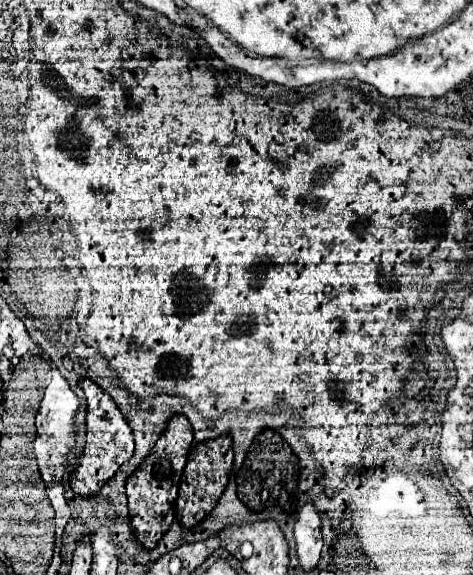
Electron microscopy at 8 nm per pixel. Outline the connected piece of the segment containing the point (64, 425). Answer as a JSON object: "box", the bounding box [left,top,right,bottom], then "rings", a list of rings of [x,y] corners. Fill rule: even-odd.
{"box":[23,363,79,538],"rings":[[[51,363],[51,379],[49,379],[49,385],[45,387],[45,391],[43,391],[43,399],[41,399],[41,405],[39,405],[39,409],[35,413],[35,421],[33,421],[35,437],[25,447],[23,457],[33,459],[33,465],[41,467],[41,479],[45,479],[45,491],[49,491],[49,507],[53,509],[53,531],[56,529],[56,533],[61,533],[61,538],[67,521],[71,517],[71,511],[69,511],[67,501],[63,497],[65,491],[63,491],[61,479],[63,479],[63,473],[65,473],[65,457],[75,443],[73,441],[73,415],[75,415],[77,407],[79,407],[79,397],[71,391],[65,377]],[[47,399],[51,399],[49,401],[51,405],[45,405]]]}

